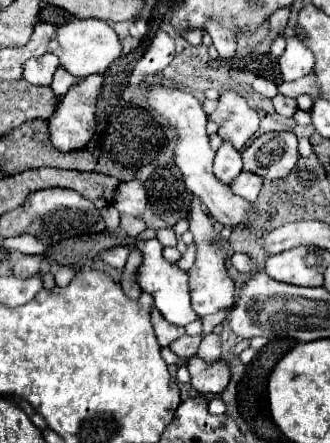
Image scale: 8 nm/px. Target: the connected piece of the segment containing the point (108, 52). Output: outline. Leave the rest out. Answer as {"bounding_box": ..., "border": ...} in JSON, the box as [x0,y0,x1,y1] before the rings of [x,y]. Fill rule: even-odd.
{"bounding_box":[51,18,123,78],"border":[[[73,18],[57,26],[55,38],[51,40],[51,52],[59,56],[61,66],[77,78],[85,78],[95,72],[105,72],[121,56],[121,50],[123,46],[117,32],[107,22],[93,20],[93,18],[87,18],[87,20]]]}

